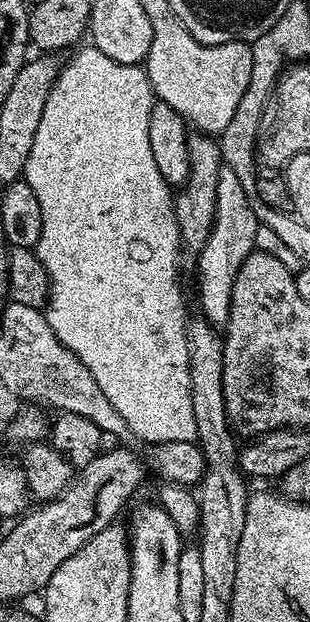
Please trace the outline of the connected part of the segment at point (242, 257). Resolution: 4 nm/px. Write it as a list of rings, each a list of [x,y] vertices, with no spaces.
[[[223,165],[215,181],[215,217],[211,225],[211,233],[195,255],[197,299],[201,302],[200,314],[213,324],[214,328],[224,328],[226,321],[229,320],[231,289],[235,285],[235,277],[243,261],[247,261],[247,257],[255,249],[258,224],[258,217],[253,212],[247,193],[243,193],[243,185],[239,182],[239,177],[235,177],[235,173],[228,165]]]

